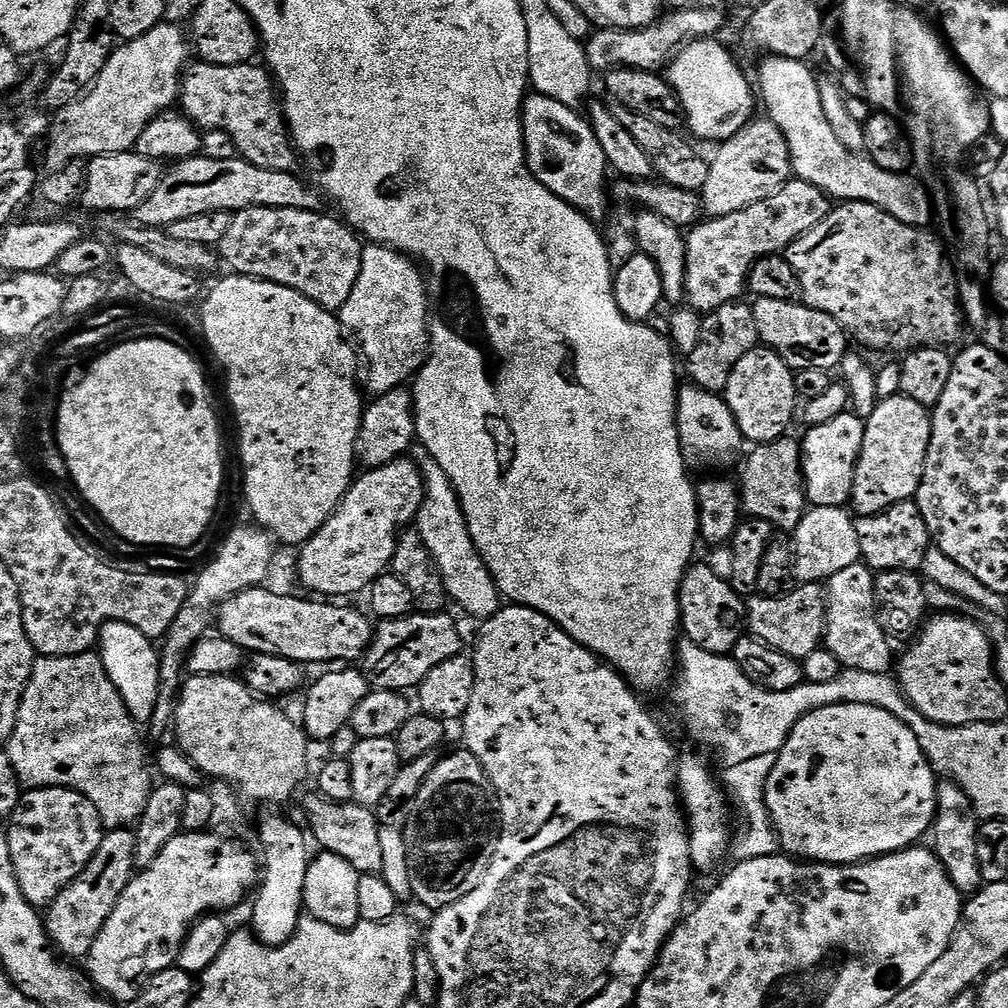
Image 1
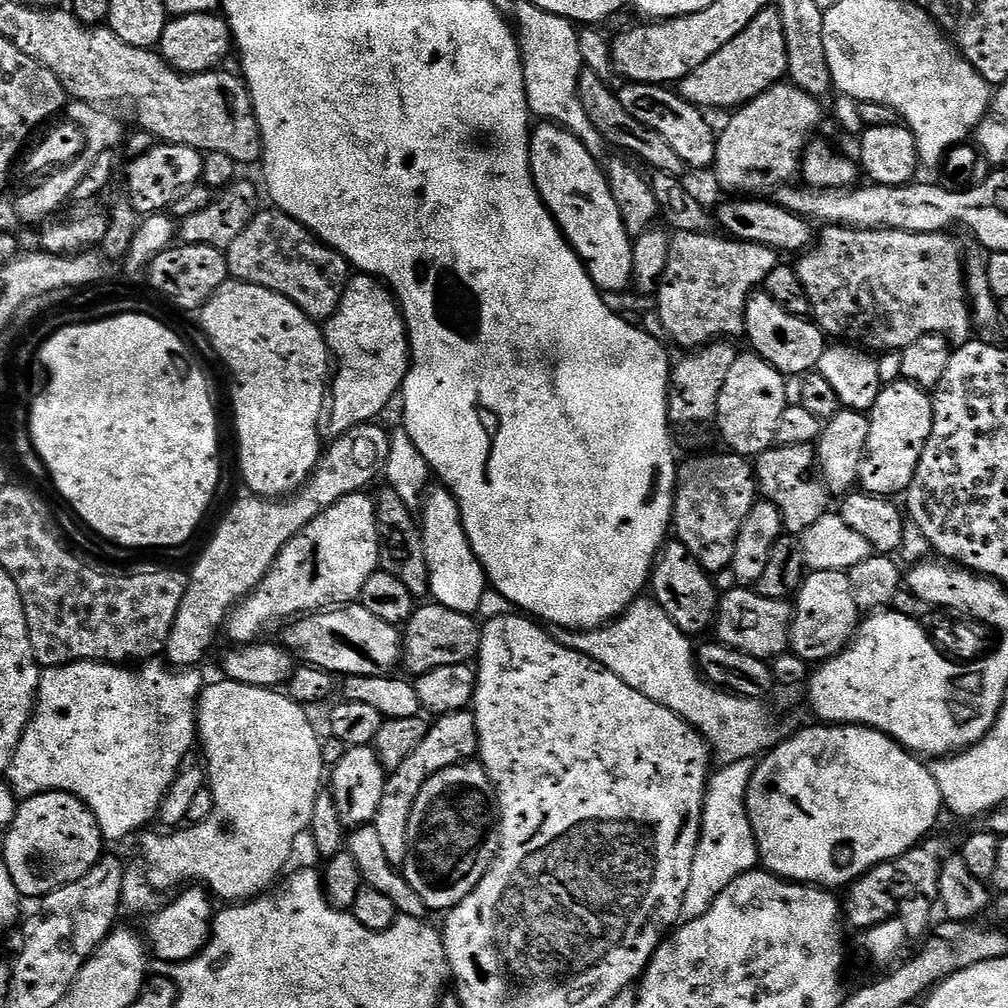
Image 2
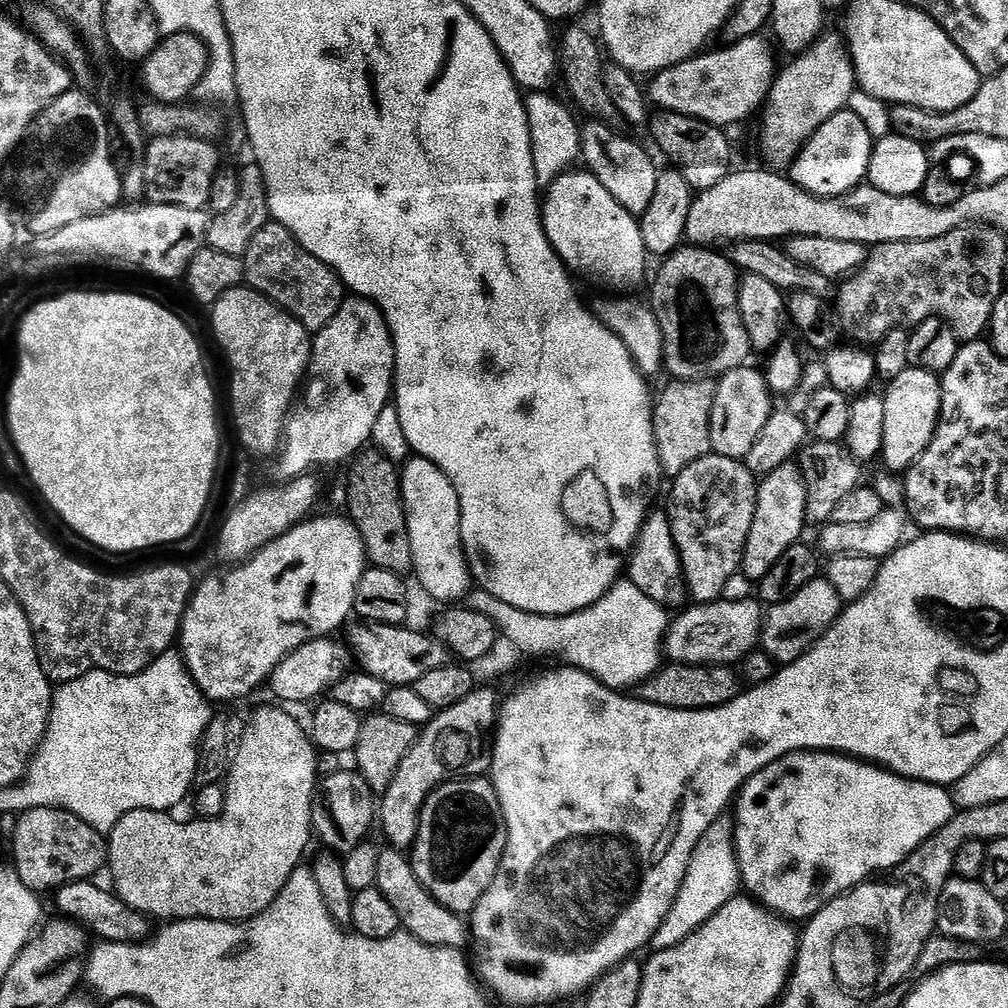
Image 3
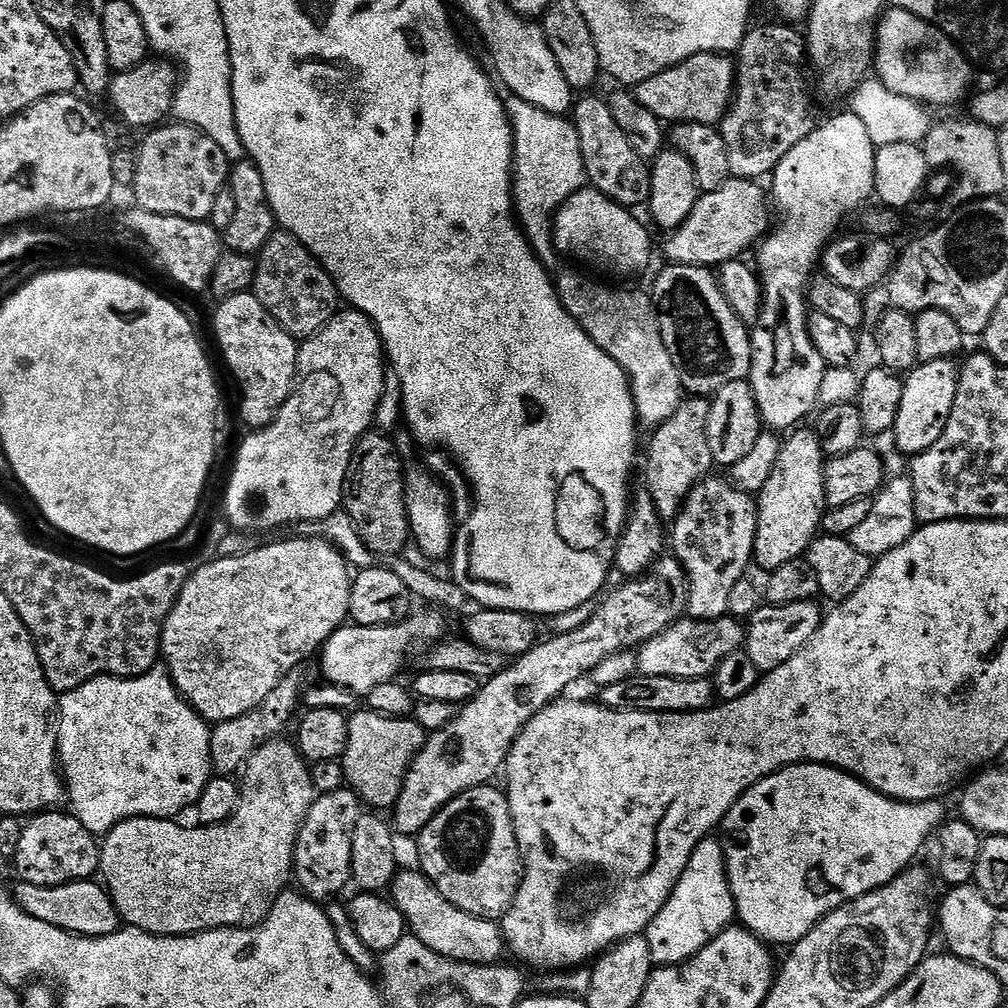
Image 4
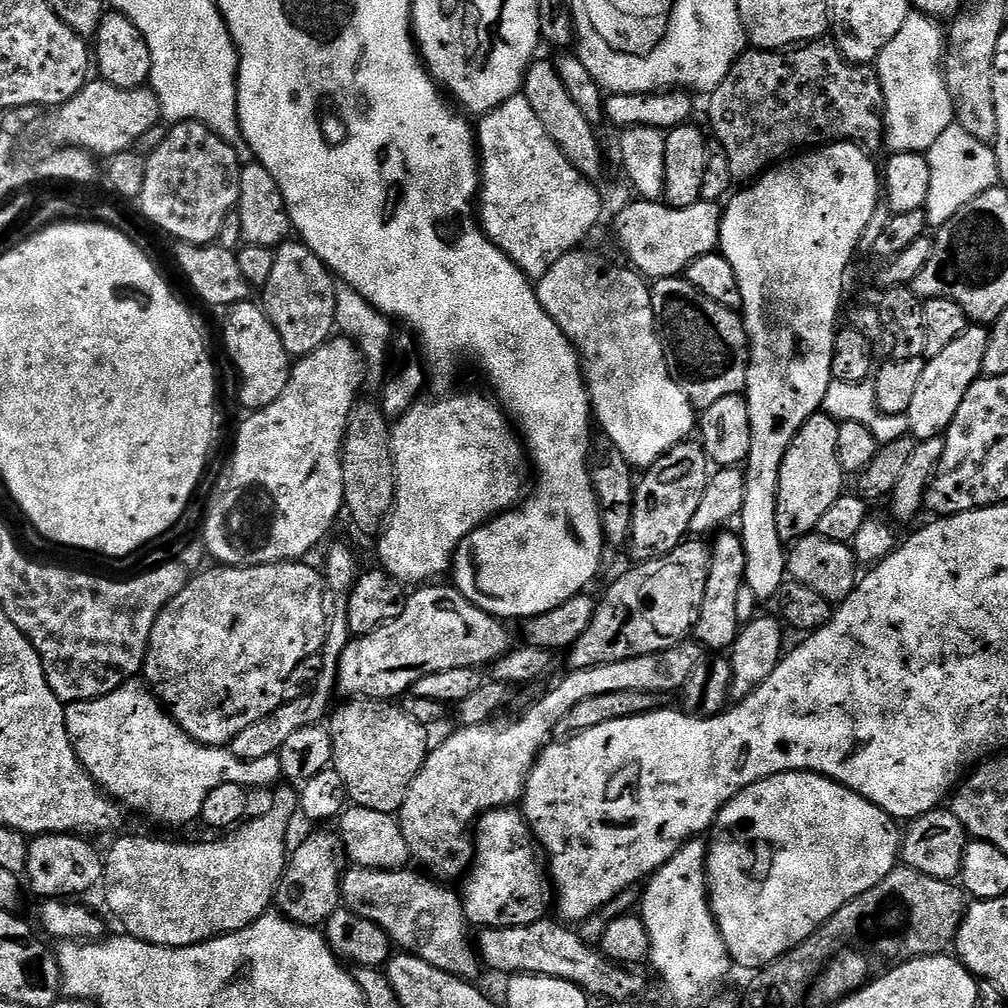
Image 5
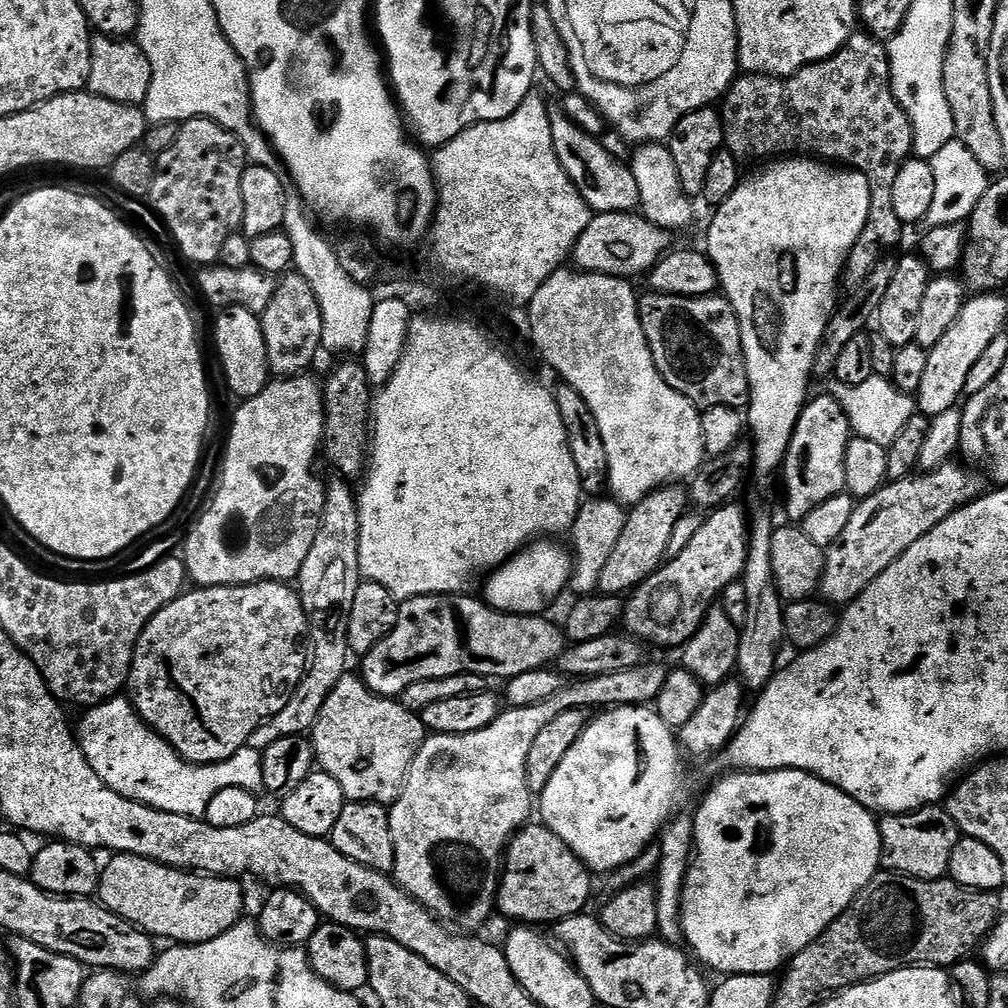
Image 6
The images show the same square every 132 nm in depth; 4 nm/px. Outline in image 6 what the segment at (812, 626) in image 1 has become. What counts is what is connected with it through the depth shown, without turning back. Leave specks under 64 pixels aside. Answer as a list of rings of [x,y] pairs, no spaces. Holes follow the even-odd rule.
[[[648,663],[630,670],[618,670],[618,674],[573,679],[561,686],[554,698],[546,698],[546,702],[538,702],[538,706],[501,711],[499,718],[490,722],[486,730],[474,730],[474,734],[429,735],[418,750],[404,789],[388,814],[390,838],[394,838],[391,875],[403,892],[413,896],[449,929],[460,934],[479,933],[476,931],[491,918],[492,912],[494,916],[506,849],[512,837],[529,823],[531,816],[528,815],[534,812],[534,794],[526,782],[526,757],[534,738],[538,738],[538,730],[544,729],[553,718],[558,718],[562,710],[571,708],[607,710],[651,705],[662,690],[670,668],[669,665]]]

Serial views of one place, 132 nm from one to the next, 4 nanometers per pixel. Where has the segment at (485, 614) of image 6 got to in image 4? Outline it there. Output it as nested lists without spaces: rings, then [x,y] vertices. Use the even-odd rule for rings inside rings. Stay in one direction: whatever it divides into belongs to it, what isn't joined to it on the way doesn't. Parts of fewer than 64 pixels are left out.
[[[440,610],[426,611],[430,612],[417,611],[409,615],[407,620],[381,628],[367,628],[354,623],[339,628],[318,653],[320,684],[314,685],[308,693],[303,693],[303,703],[308,708],[352,710],[359,705],[356,704],[359,700],[360,703],[367,701],[368,695],[378,686],[393,683],[404,668],[408,652],[414,651],[419,644],[431,646],[445,639],[445,613]]]

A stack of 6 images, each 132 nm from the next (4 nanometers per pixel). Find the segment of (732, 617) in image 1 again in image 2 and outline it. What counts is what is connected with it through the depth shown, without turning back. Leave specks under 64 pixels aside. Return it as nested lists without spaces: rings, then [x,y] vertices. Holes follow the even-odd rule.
[[[672,538],[665,543],[652,570],[650,592],[662,610],[670,614],[674,626],[690,638],[697,638],[715,625],[716,609],[720,606],[716,581],[680,540]]]

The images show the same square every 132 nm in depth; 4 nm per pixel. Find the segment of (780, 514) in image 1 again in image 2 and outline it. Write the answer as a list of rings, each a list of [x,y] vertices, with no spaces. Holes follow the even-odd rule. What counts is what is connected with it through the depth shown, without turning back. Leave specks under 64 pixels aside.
[[[791,444],[767,448],[755,457],[754,469],[759,495],[778,506],[787,535],[803,537],[804,532],[818,522],[818,518],[829,515],[830,493],[820,475],[820,462],[816,459],[813,445]]]

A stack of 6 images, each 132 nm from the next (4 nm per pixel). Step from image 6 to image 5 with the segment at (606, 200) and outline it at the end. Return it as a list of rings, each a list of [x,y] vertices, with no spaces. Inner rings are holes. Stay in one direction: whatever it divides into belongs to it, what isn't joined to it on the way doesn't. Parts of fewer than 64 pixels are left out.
[[[534,62],[524,73],[524,87],[522,94],[526,102],[530,102],[530,107],[534,109],[534,114],[538,114],[538,119],[542,121],[542,126],[546,126],[546,134],[554,138],[556,145],[570,158],[572,165],[583,174],[583,176],[593,182],[599,181],[599,176],[604,172],[604,156],[600,153],[600,140],[596,137],[597,129],[578,110],[578,105],[570,99],[570,93],[566,91],[566,86],[562,86],[562,78],[558,78],[555,63],[540,64]]]

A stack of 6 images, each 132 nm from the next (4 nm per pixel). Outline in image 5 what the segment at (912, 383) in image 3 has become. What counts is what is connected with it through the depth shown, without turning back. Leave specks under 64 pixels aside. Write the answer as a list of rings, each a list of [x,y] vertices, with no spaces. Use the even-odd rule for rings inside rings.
[[[969,326],[969,328],[942,354],[931,357],[922,370],[922,379],[914,390],[914,398],[907,412],[908,431],[911,439],[919,442],[935,436],[943,436],[950,422],[954,422],[954,414],[958,414],[958,406],[962,406],[962,398],[966,398],[966,390],[976,380],[981,379],[986,358],[989,329],[984,326]]]

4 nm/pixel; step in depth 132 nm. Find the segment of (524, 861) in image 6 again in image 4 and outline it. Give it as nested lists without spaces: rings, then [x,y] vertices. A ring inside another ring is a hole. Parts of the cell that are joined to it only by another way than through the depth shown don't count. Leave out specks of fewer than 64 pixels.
[[[481,786],[468,788],[462,794],[458,794],[430,822],[420,831],[418,837],[420,843],[419,871],[432,883],[458,910],[466,910],[466,914],[481,916],[487,920],[496,920],[503,917],[504,913],[512,905],[516,897],[516,888],[520,884],[522,875],[522,857],[518,838],[514,830],[514,822],[510,814],[510,802],[503,791],[496,786]]]

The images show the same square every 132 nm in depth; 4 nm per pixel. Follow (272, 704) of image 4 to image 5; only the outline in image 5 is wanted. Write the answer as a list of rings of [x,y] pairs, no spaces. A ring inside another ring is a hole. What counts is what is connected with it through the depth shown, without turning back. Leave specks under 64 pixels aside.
[[[335,638],[329,639],[322,652],[322,657],[324,656],[324,669],[321,670],[320,677],[316,680],[316,689],[313,692],[306,693],[305,696],[298,697],[297,700],[289,699],[281,704],[279,708],[275,708],[266,718],[254,722],[254,726],[246,726],[246,730],[242,730],[242,734],[238,734],[232,739],[230,751],[243,760],[257,760],[258,758],[274,756],[279,753],[282,745],[297,730],[302,730],[311,724],[321,723],[329,715],[330,709],[333,707],[332,691],[335,693],[338,688],[336,671],[340,665],[341,647],[341,641],[338,642]]]

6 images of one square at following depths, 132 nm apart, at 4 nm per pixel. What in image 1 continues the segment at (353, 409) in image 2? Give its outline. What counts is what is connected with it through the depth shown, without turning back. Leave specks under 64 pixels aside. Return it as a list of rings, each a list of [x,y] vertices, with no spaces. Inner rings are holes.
[[[369,243],[362,254],[362,266],[354,290],[350,290],[350,298],[346,298],[340,307],[338,319],[345,333],[352,335],[353,332],[356,335],[359,355],[363,363],[364,360],[368,363],[368,388],[372,394],[389,392],[407,385],[426,359],[429,319],[425,273],[418,267],[417,261],[405,256],[403,252],[383,244]]]

